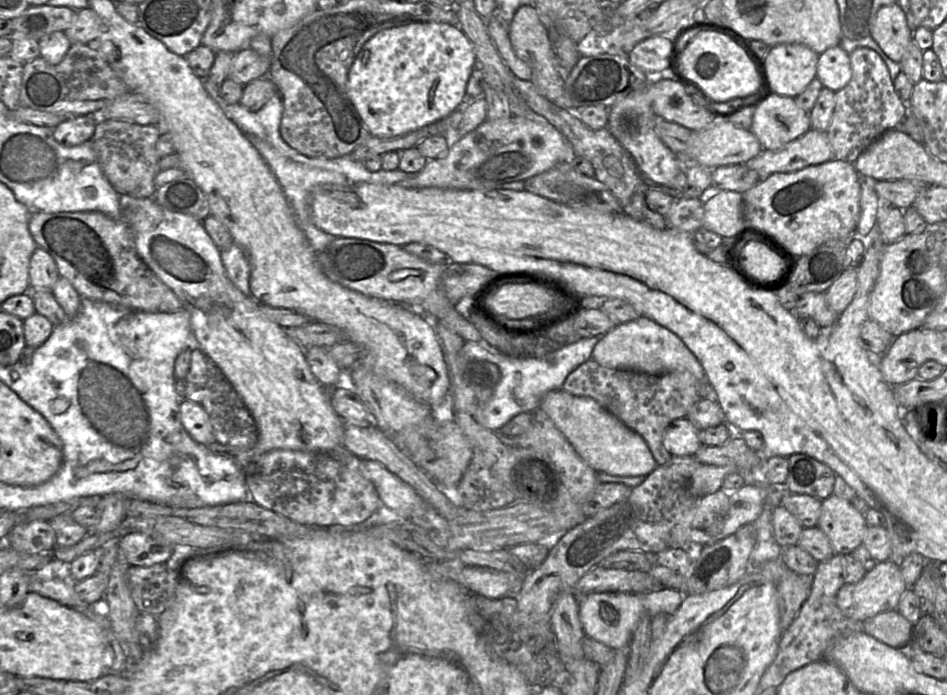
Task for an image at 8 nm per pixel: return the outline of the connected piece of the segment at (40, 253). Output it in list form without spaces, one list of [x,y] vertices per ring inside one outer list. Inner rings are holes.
[[[37,247],[30,259],[30,292],[33,289],[52,290],[59,278],[53,257],[41,247]]]

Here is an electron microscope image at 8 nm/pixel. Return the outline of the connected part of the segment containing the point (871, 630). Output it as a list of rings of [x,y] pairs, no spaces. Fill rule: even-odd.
[[[895,609],[863,621],[861,632],[892,648],[906,649],[912,638],[913,625]]]

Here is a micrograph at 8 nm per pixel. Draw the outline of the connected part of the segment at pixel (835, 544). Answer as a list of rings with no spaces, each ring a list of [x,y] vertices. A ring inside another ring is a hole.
[[[831,495],[822,500],[821,515],[817,526],[829,539],[835,554],[851,554],[863,545],[863,539],[868,527],[865,515],[858,512],[851,501]]]

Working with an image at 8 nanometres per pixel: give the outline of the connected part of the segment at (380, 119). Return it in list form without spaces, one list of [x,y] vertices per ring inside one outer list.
[[[416,22],[387,28],[372,36],[351,65],[347,93],[373,136],[394,137],[437,122],[467,99],[466,86],[477,65],[474,47],[458,25]]]

